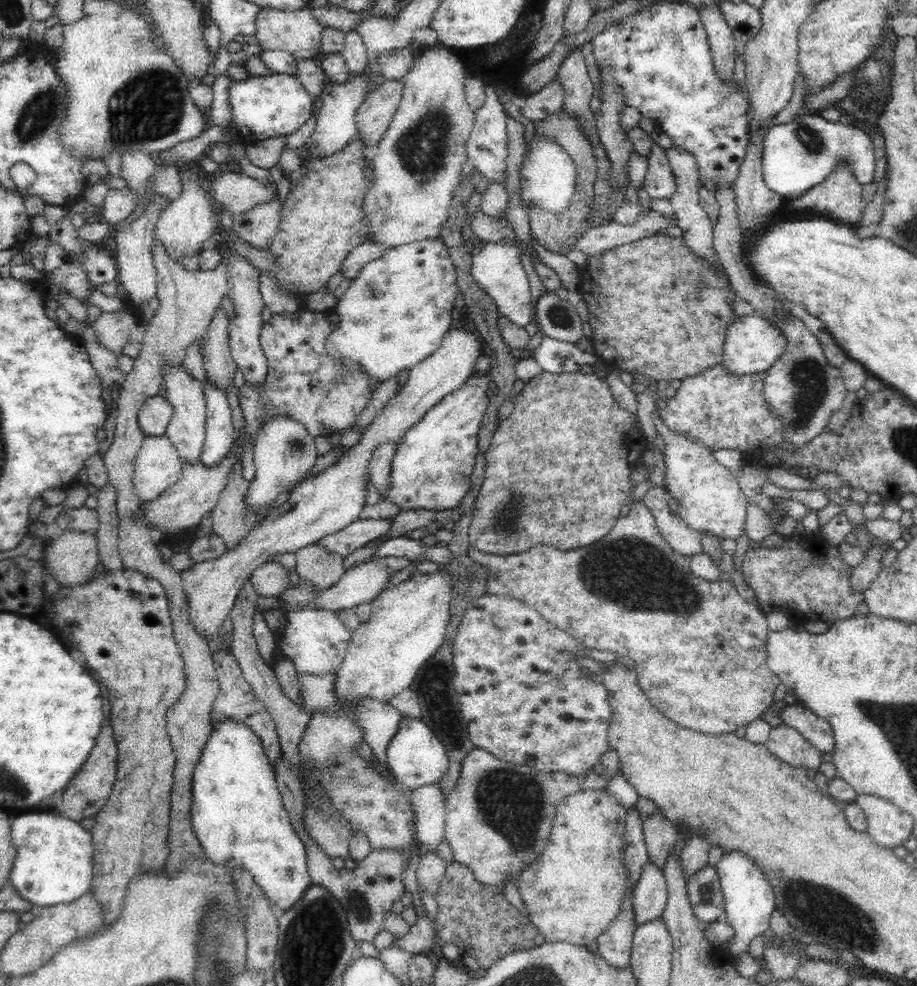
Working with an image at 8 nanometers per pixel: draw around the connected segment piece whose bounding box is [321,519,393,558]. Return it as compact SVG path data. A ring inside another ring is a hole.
M358 519L341 531L325 536L321 543L328 551L336 552L344 558L358 548L363 548L377 538L387 535L392 527L391 519Z

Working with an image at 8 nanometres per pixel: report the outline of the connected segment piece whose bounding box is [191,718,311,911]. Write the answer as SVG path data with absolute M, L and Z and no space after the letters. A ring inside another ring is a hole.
M224 718L224 720L218 720L218 724L211 724L210 736L206 740L206 746L202 749L200 754L200 760L194 766L194 772L192 772L192 806L191 806L191 823L193 824L196 836L204 849L205 856L208 856L214 864L222 864L226 868L236 868L241 866L252 874L254 880L258 883L258 886L263 891L263 894L268 899L270 904L274 903L276 906L282 908L282 910L290 909L299 899L302 899L302 894L306 891L306 888L311 885L310 875L306 868L306 853L304 853L304 845L302 845L302 839L296 835L294 831L290 815L287 813L285 806L283 805L283 796L277 780L275 777L275 770L273 764L270 762L269 756L266 754L263 747L262 740L259 736L246 726L240 720L234 720L233 718Z

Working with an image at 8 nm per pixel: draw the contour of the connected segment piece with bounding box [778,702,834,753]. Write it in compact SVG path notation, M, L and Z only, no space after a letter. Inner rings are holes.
M799 702L786 705L779 712L778 717L782 720L782 724L801 732L804 738L810 741L810 744L815 746L821 753L829 753L834 748L834 731L832 731L832 727Z

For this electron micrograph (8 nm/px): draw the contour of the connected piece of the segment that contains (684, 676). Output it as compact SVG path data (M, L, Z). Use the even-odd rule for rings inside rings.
M642 502L634 503L629 514L620 517L605 537L586 548L562 552L540 545L510 556L484 554L470 547L468 556L490 570L486 581L488 594L521 600L587 648L632 658L642 692L682 728L704 735L730 734L758 719L773 703L781 680L767 665L767 616L738 595L728 578L708 581L694 576L689 558L669 546L650 509Z

